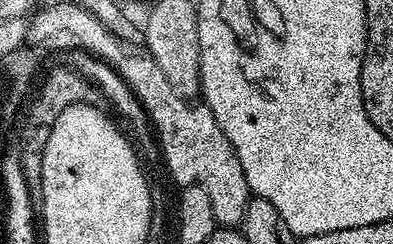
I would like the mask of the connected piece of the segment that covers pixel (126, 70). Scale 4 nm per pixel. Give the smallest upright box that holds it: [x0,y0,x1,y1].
[98,27,249,228]

